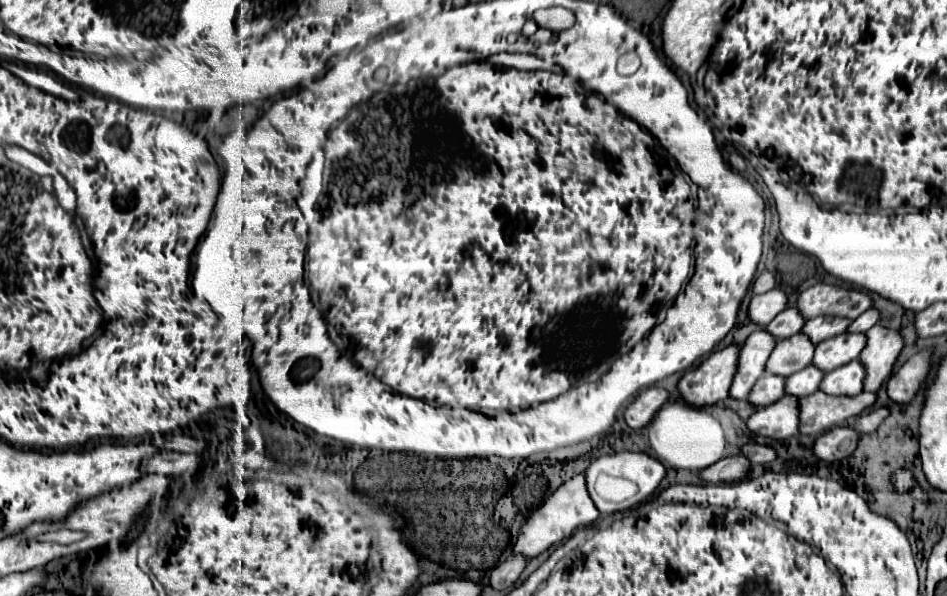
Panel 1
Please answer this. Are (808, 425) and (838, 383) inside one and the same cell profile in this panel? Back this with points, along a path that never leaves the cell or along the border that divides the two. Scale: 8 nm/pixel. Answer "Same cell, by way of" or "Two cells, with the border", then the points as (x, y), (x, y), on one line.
Two cells, with the border (818, 390), (826, 394), (836, 396), (855, 396), (862, 392)

